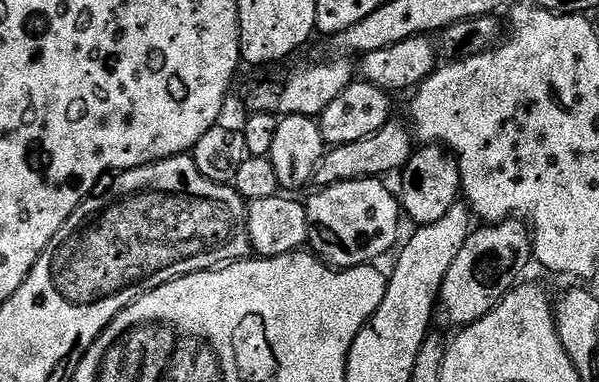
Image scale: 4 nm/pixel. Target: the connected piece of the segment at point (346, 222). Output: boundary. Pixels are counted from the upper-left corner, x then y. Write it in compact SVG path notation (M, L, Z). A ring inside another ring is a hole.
M353 178L350 182L337 182L315 189L315 194L304 202L310 233L309 249L335 268L368 266L377 263L377 258L384 257L390 249L393 251L399 245L398 225L404 222L404 214L395 191L393 194L384 183L382 178Z

